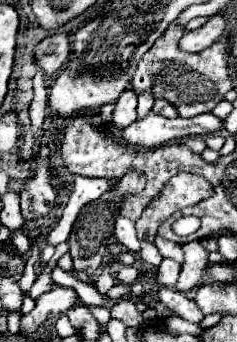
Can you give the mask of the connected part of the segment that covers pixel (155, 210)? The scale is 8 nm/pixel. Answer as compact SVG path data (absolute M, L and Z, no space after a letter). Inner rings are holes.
M175 174L161 190L157 198L151 200L151 204L145 208L143 216L137 220L137 236L141 240L153 242L157 236L157 228L177 210L193 206L205 196L209 196L213 188L201 178L193 174Z

